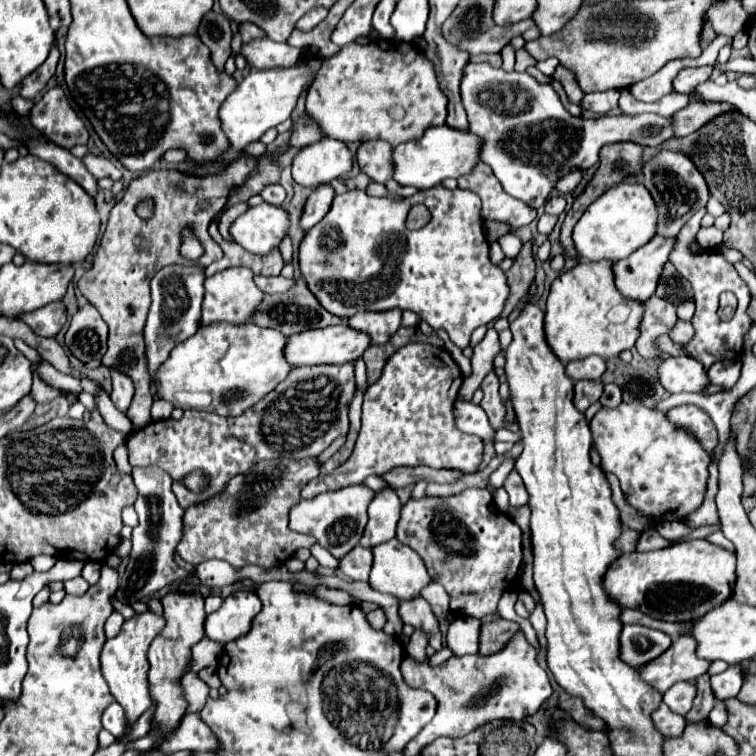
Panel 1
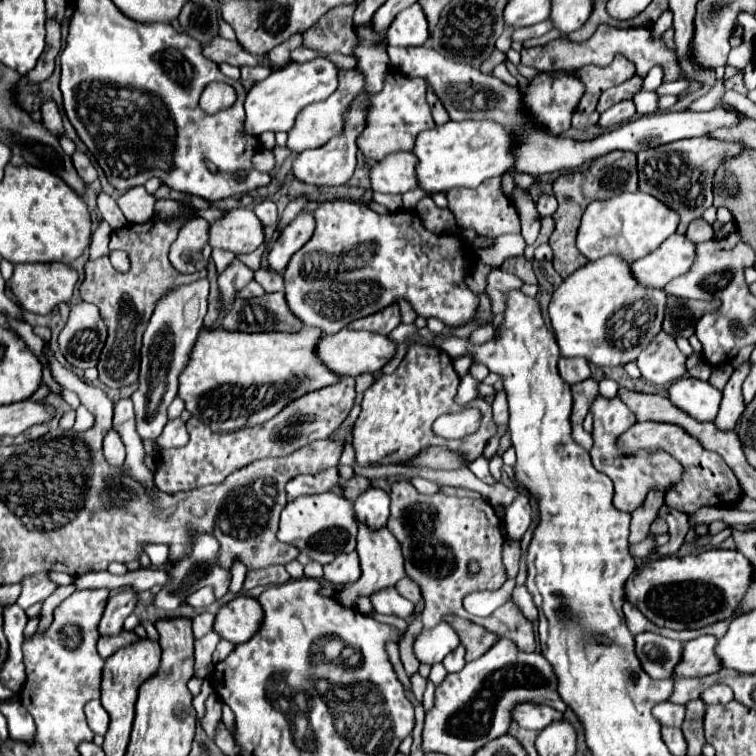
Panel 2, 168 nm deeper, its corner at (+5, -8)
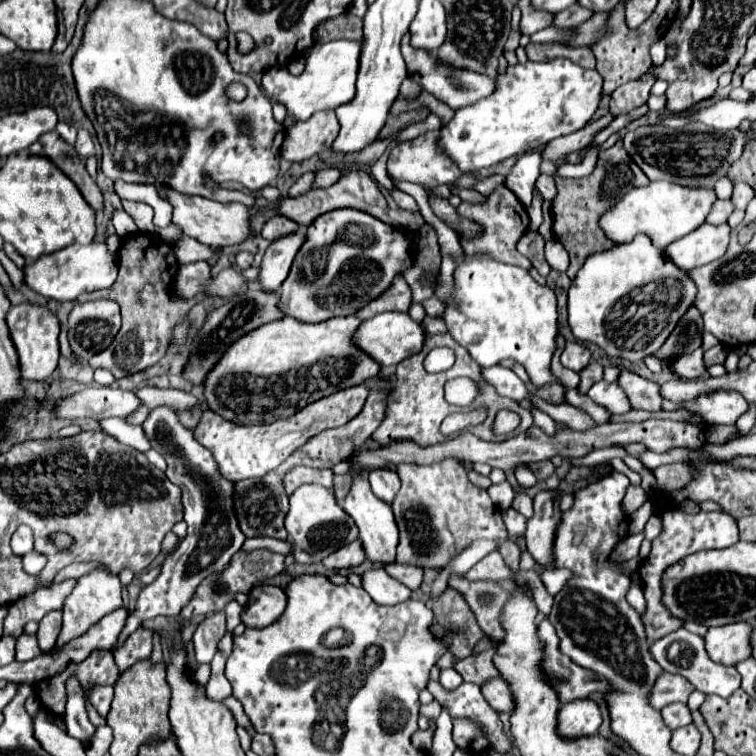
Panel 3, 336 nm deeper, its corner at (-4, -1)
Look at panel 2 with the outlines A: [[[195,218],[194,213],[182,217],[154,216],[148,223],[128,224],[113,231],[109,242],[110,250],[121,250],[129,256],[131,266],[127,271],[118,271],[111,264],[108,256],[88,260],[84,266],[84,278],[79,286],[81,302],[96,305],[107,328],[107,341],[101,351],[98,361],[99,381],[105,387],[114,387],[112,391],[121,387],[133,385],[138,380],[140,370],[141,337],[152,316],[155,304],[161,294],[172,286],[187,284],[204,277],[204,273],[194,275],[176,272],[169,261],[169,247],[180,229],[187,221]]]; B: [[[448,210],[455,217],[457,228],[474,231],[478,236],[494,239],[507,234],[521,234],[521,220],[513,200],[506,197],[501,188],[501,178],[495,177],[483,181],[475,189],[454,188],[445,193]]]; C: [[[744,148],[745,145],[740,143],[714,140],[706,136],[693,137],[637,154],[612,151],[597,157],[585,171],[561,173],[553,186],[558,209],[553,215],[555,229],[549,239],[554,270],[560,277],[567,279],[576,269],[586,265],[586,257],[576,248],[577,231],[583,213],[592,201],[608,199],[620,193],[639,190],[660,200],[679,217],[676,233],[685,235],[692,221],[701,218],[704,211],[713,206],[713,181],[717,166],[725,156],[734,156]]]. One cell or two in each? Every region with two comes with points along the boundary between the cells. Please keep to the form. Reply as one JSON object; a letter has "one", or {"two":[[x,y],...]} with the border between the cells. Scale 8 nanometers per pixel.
{"A":"one","B":"one","C":{"two":[[637,154],[636,166],[639,189]]}}

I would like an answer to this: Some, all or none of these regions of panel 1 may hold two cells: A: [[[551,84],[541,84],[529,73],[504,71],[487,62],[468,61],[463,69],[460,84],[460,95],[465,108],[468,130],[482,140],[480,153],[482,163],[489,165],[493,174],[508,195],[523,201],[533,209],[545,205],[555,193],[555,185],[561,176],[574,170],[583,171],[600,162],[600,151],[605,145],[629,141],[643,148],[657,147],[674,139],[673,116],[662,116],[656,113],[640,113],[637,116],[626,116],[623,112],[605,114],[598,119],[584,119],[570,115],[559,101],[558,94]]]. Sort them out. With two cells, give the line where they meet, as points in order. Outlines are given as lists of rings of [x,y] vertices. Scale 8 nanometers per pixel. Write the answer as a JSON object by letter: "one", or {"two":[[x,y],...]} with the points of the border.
{"A":"one"}

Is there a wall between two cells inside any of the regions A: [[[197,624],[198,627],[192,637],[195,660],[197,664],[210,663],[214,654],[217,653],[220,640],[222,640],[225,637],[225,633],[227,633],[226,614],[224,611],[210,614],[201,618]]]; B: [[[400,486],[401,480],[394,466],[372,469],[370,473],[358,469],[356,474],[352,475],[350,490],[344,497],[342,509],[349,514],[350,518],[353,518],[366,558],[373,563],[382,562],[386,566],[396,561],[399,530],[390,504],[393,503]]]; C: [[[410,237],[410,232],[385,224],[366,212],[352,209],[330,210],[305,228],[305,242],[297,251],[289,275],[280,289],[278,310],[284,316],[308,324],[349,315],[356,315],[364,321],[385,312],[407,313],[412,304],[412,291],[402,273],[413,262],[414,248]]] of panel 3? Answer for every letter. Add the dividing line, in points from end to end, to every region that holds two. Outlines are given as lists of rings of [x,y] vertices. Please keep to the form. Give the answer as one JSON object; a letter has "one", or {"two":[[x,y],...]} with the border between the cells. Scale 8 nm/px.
{"A":"one","B":{"two":[[369,473],[367,478],[370,489],[389,505]]},"C":{"two":[[401,273],[397,273],[392,278],[390,284],[381,293],[363,305],[356,314]]}}

